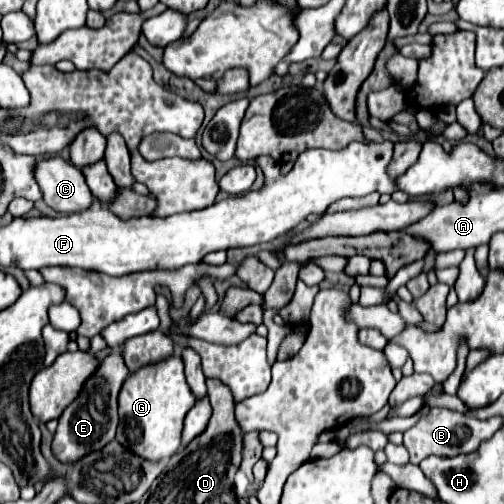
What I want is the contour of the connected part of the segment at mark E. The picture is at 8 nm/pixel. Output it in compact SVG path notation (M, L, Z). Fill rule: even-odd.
M122 348L112 350L104 360L100 360L98 368L92 372L92 376L84 382L78 398L64 410L64 414L58 418L58 430L52 440L52 452L54 456L64 464L76 464L90 452L102 450L108 442L116 438L116 428L120 422L118 416L118 394L126 378L130 376L130 370L124 362Z

